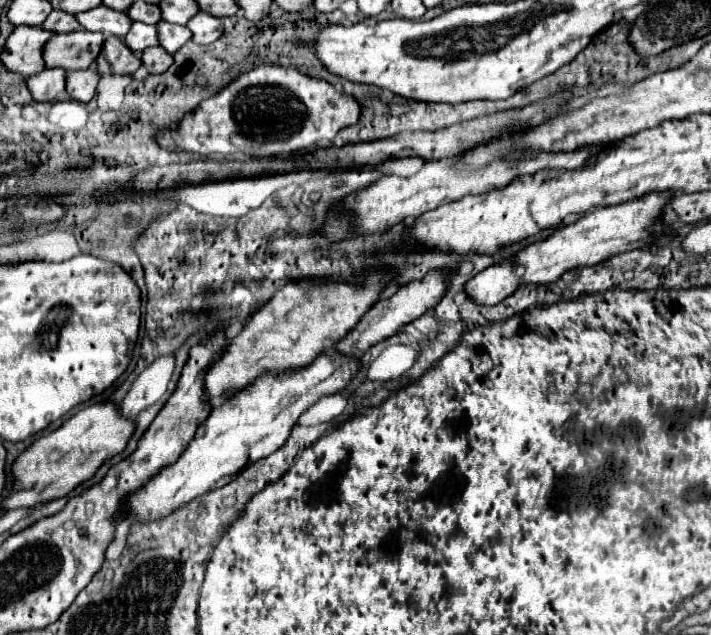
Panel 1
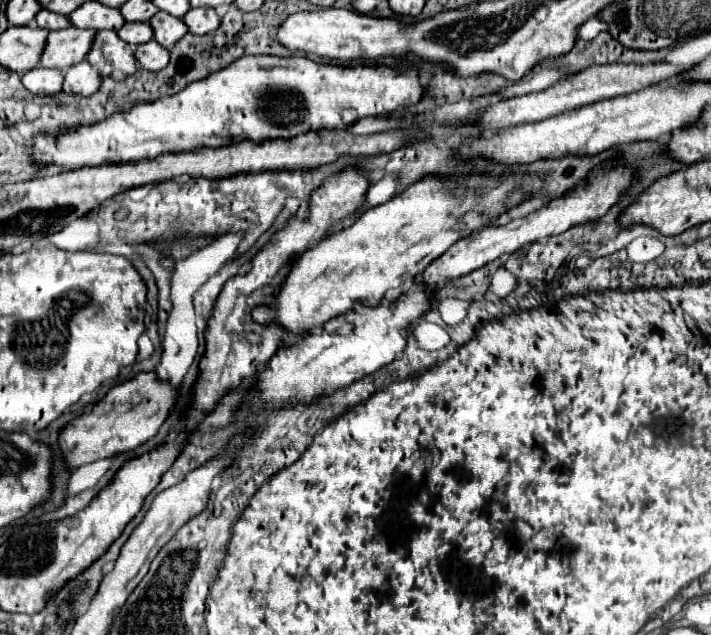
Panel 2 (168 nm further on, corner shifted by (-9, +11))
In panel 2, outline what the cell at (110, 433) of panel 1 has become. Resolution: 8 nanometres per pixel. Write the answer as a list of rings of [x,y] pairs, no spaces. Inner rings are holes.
[[[154,372],[136,374],[132,380],[114,386],[100,402],[92,406],[92,410],[82,412],[66,426],[62,426],[58,434],[58,444],[66,468],[72,470],[82,464],[112,458],[138,448],[140,444],[150,440],[164,424],[168,412],[176,402],[176,396],[176,388],[166,382],[158,382]]]

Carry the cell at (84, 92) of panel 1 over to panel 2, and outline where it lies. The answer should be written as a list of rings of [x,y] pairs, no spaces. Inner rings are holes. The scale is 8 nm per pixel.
[[[88,62],[76,64],[74,68],[68,68],[64,74],[64,92],[68,94],[80,94],[80,96],[92,96],[100,88],[102,76],[96,68],[92,68]]]

